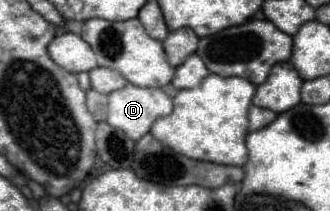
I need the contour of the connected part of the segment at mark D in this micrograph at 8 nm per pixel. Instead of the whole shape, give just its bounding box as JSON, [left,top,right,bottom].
[108,85,172,141]

